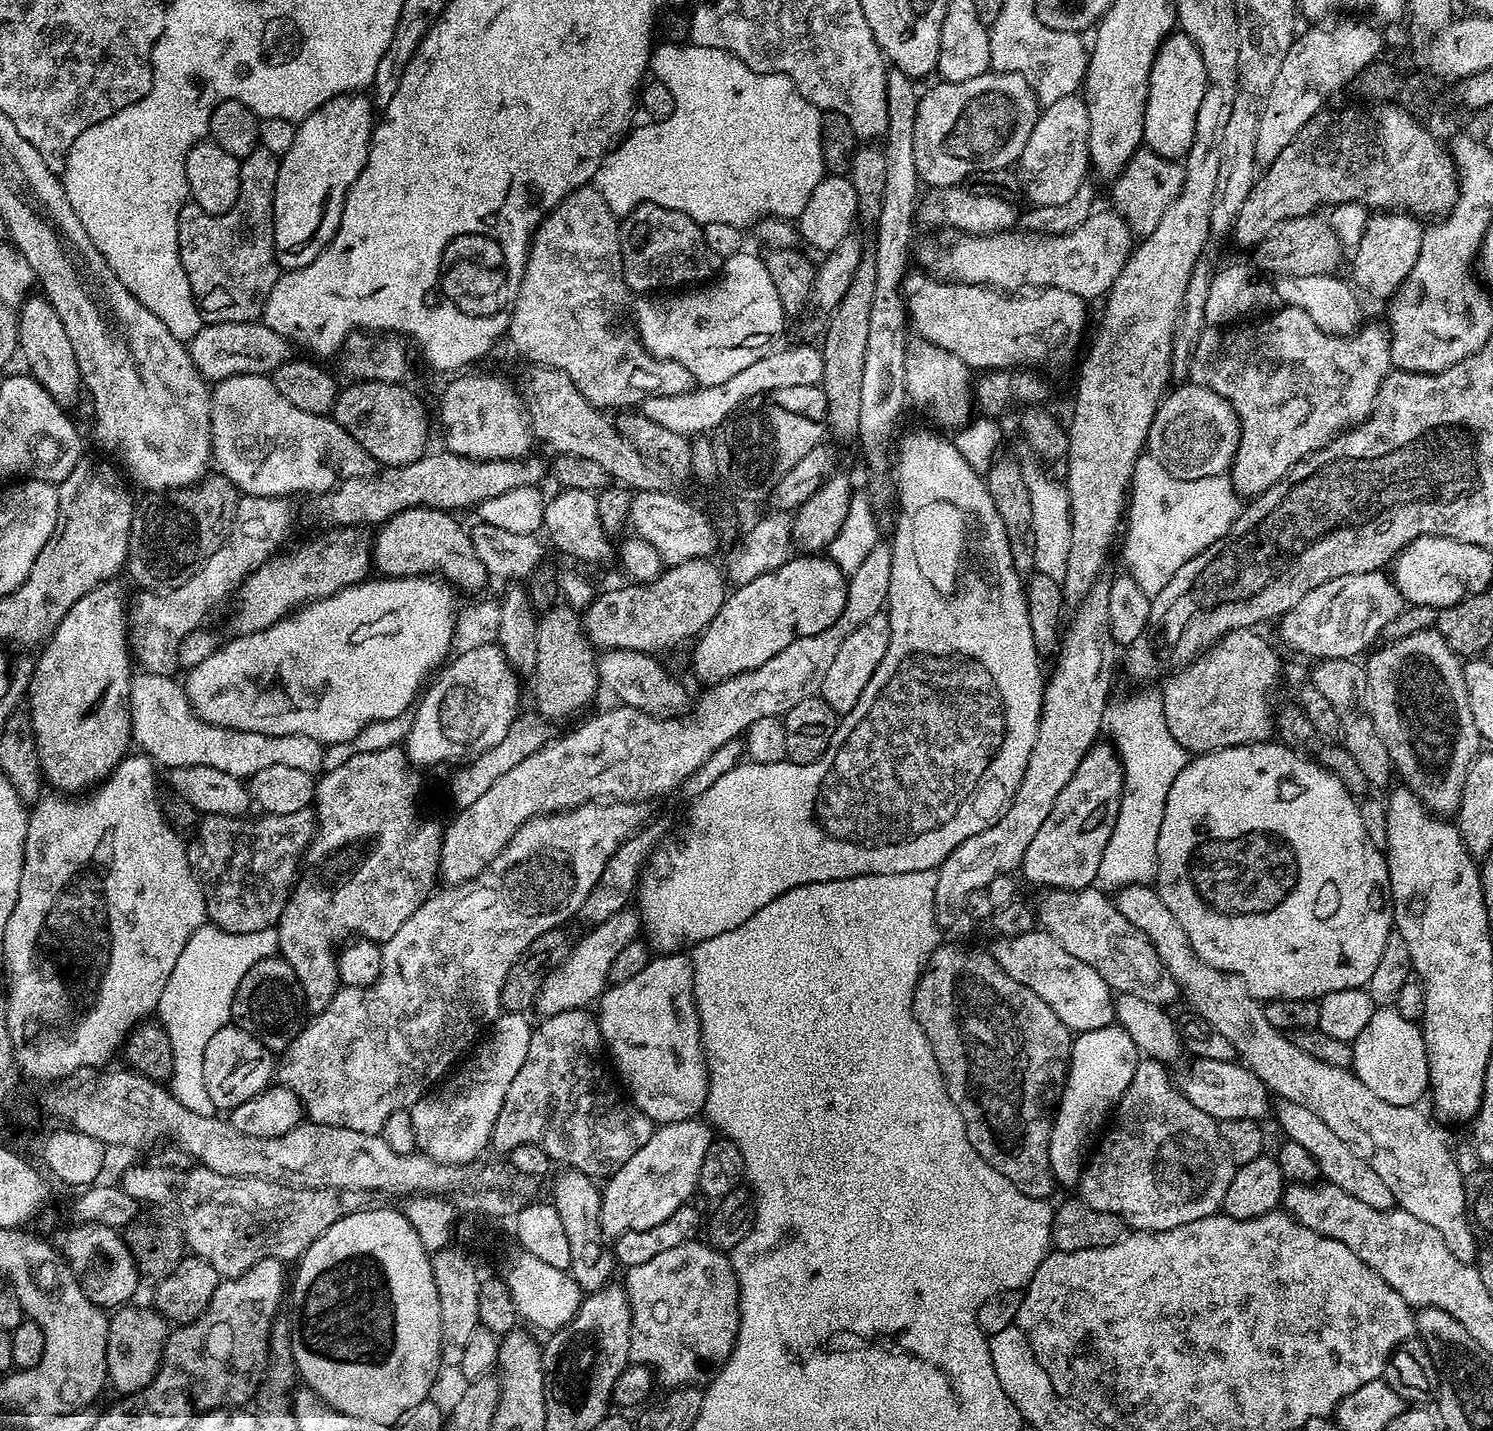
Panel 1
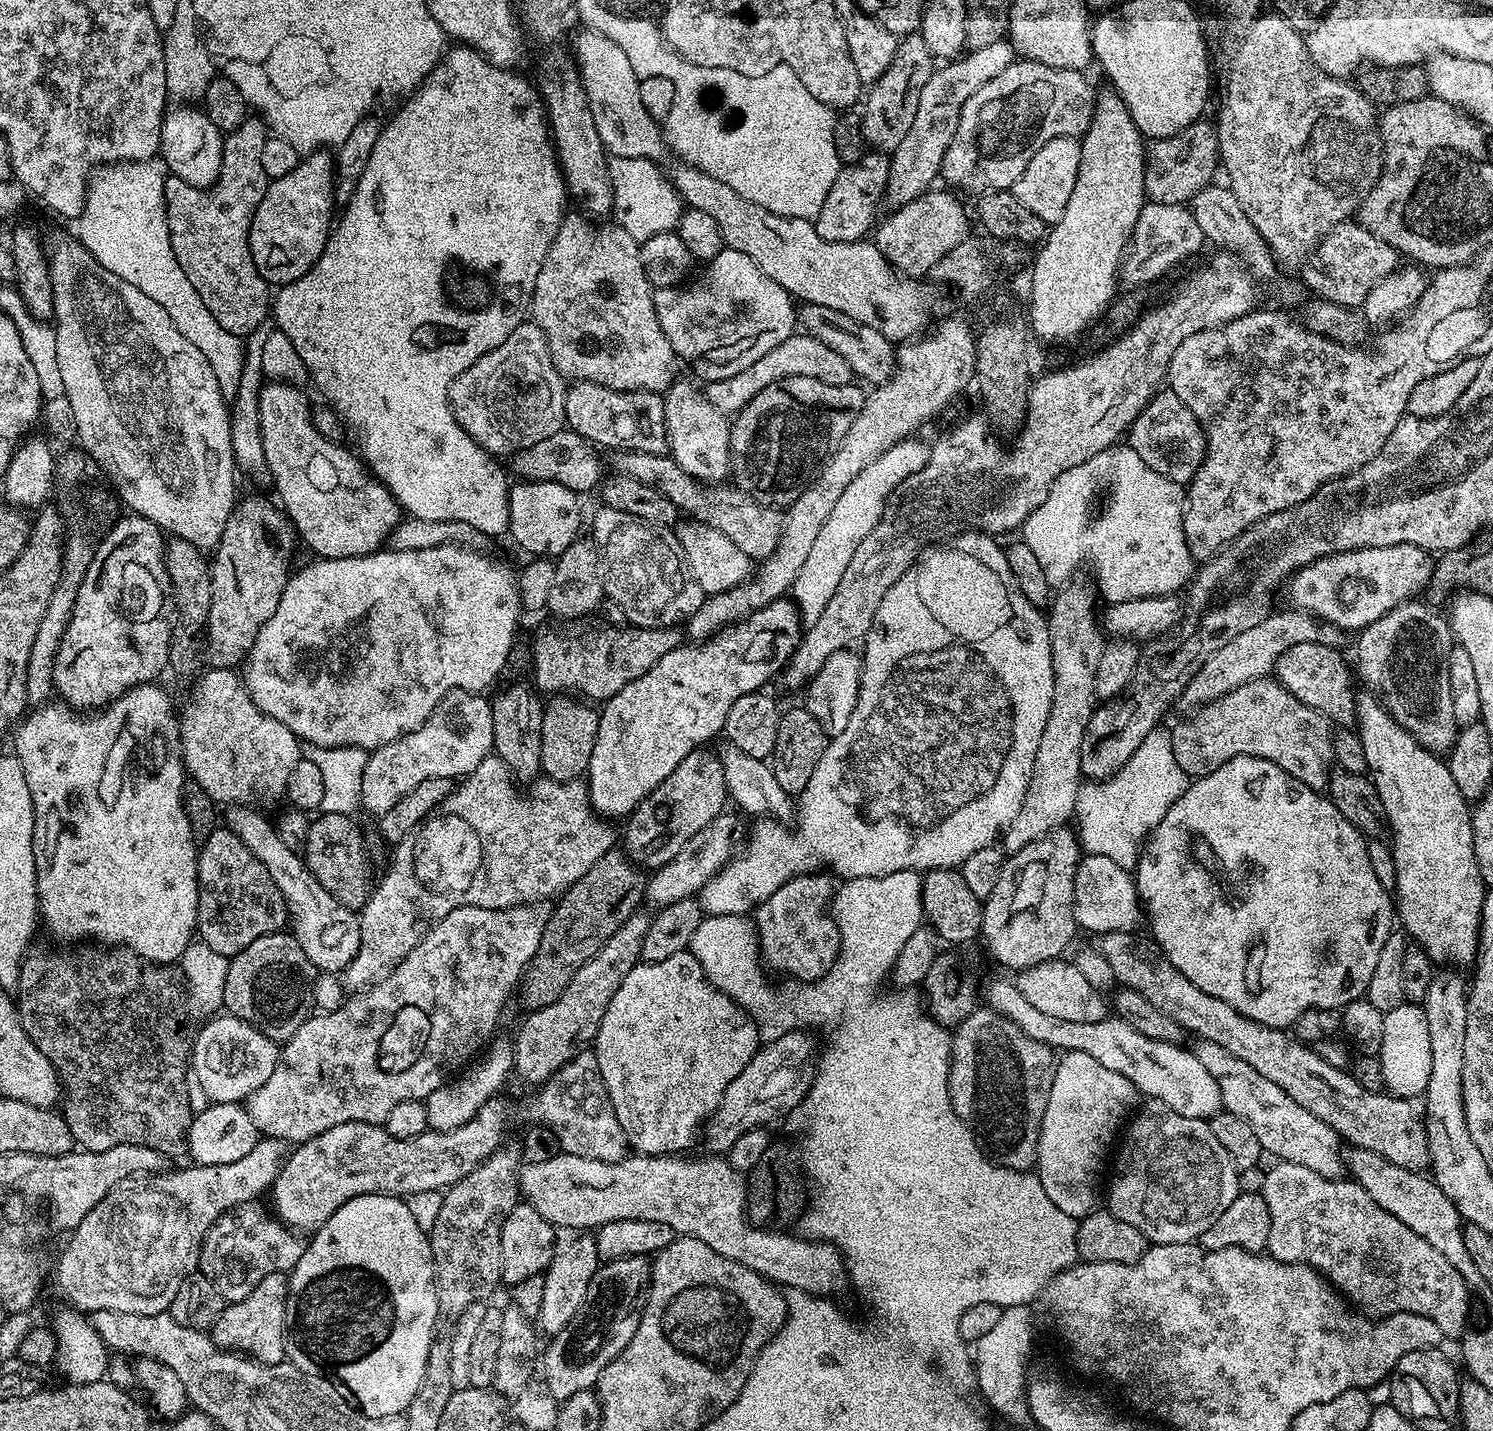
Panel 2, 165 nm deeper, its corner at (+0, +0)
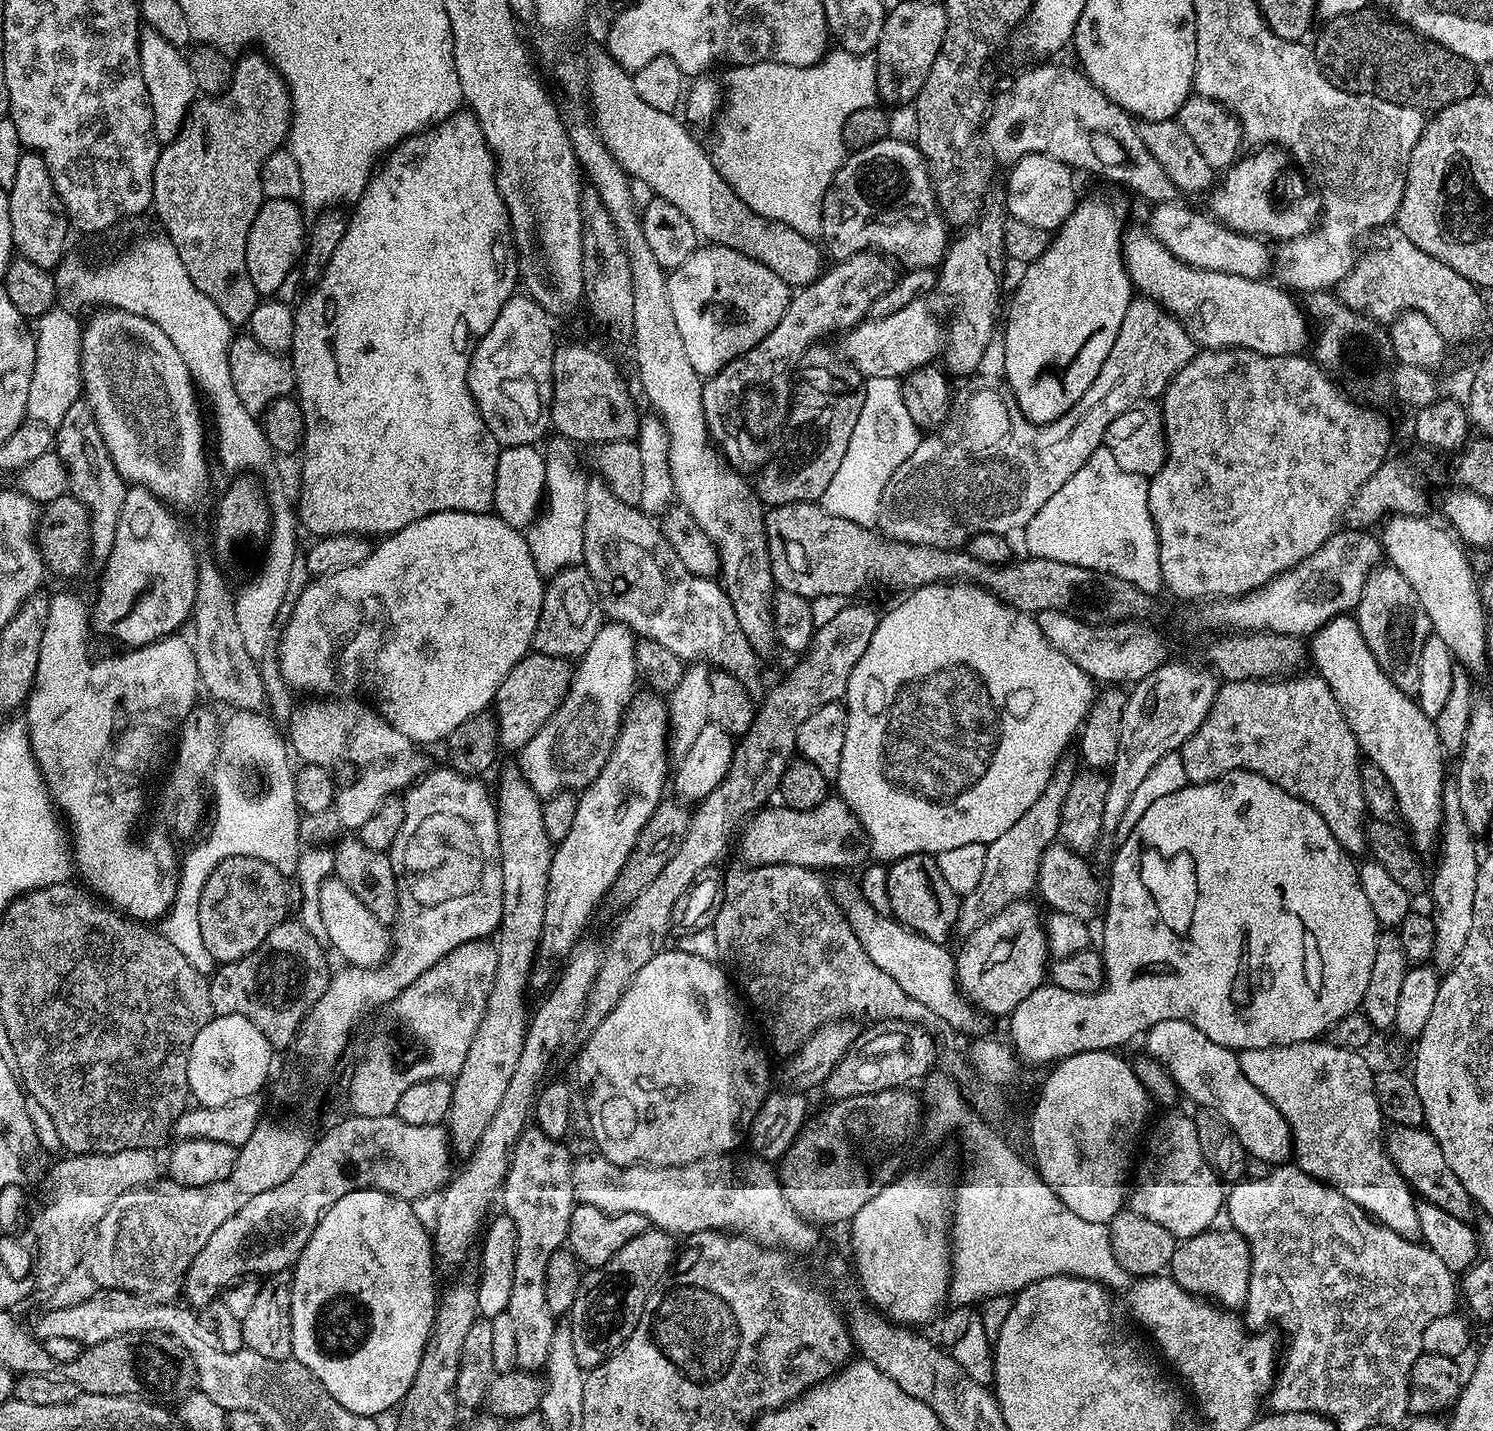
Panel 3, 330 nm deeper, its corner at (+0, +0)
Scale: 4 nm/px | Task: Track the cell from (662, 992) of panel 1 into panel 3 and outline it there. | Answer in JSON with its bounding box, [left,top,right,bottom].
[576,950,769,1168]

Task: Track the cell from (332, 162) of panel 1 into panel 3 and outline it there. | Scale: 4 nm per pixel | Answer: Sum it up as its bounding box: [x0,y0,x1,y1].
[246,199,306,298]

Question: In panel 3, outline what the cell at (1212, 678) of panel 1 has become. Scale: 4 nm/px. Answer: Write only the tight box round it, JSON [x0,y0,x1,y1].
[1179,674,1366,854]

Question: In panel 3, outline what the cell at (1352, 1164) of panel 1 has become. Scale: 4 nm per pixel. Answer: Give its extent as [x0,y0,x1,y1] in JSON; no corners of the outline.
[1146,1020,1292,1166]

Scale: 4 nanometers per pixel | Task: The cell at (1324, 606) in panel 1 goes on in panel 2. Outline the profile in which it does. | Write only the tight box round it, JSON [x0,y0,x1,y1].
[1178,610,1337,710]

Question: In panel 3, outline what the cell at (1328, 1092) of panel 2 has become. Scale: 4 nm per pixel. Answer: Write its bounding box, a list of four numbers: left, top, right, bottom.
[1386,1126,1474,1221]

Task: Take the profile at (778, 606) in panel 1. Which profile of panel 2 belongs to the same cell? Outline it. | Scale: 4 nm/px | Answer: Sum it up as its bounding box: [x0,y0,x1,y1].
[586,598,802,818]

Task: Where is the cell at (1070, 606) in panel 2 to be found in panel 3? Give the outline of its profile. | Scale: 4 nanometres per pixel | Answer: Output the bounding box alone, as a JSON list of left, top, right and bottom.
[954,754,1078,938]

